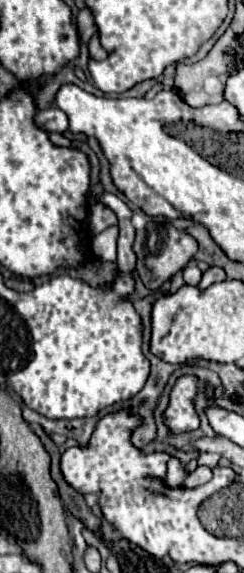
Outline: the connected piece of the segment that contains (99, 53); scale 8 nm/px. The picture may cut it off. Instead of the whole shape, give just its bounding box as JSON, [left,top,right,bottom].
[88,33,108,60]

